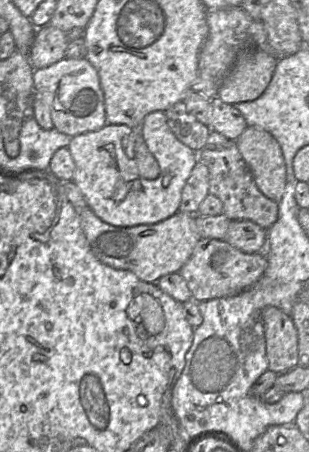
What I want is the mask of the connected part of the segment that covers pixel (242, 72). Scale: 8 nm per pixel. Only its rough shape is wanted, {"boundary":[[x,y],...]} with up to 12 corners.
{"boundary":[[243,51],[217,97],[229,105],[254,101],[278,59]]}

